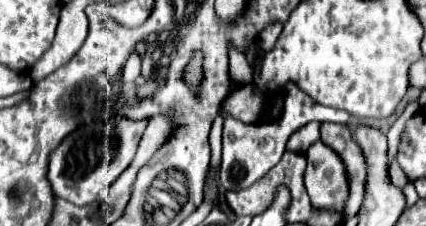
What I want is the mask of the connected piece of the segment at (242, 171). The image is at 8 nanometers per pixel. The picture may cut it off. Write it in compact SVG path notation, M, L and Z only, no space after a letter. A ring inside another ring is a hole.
M293 84L285 86L285 96L287 96L285 112L279 120L271 124L245 124L229 114L223 114L223 164L221 164L221 180L219 180L219 186L223 190L249 188L253 182L263 178L281 160L289 136L301 126L305 126L307 122L319 120L319 122L345 124L349 120L349 114L345 114L343 110L321 106Z

